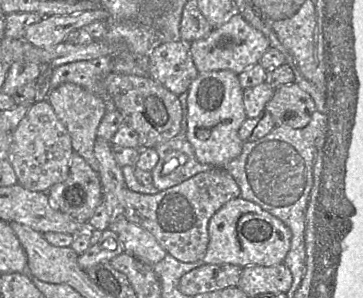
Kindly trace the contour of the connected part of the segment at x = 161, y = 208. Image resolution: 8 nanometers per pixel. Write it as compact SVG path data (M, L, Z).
M213 168L154 195L135 193L128 188L123 193L126 220L152 234L168 255L186 263L202 261L209 243L210 219L225 204L240 198L238 185L224 168Z

